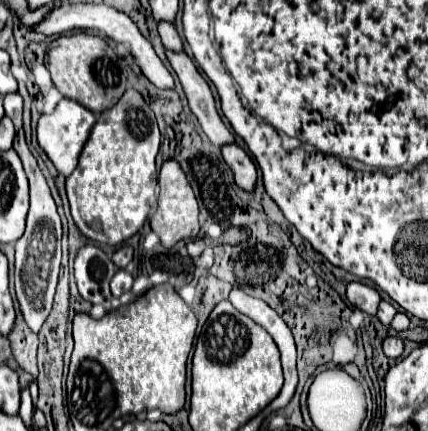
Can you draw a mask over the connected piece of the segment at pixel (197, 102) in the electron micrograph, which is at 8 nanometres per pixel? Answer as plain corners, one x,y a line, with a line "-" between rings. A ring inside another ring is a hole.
165,49
165,55
181,81
181,87
185,91
191,113
197,117
197,121
199,121
201,129
205,131
205,135
209,137
209,141
217,147
233,141
233,135
227,131
227,127
223,125
223,121
217,113
217,107
215,107
207,81
199,75
197,67
187,57
187,53
183,53
183,51
175,53
175,51

